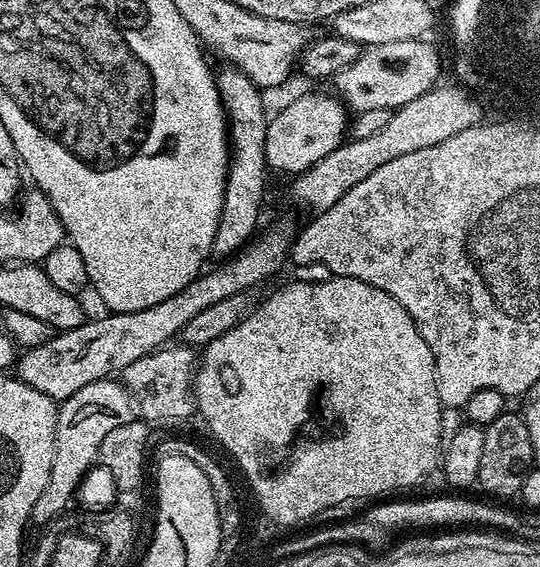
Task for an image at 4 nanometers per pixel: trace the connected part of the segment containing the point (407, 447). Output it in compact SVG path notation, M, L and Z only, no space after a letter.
M327 276L324 282L291 282L288 286L273 291L264 302L262 299L254 310L248 312L247 317L229 328L229 332L217 336L202 347L193 383L193 402L197 414L207 421L212 436L235 457L236 464L243 469L243 474L259 501L259 510L283 528L307 522L354 498L379 500L394 495L391 494L394 490L419 486L430 476L434 466L436 469L441 458L441 414L444 405L437 396L433 352L421 332L417 332L413 316L409 316L409 312L405 312L405 308L397 304L389 292L381 292L381 288L373 288L373 284L365 284L361 280Z

